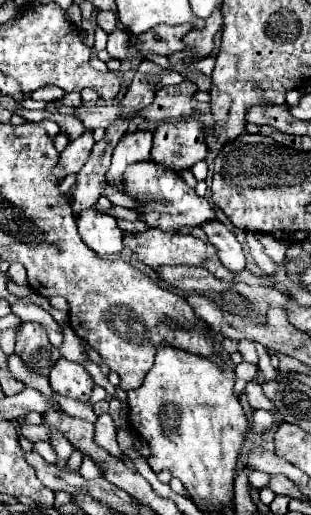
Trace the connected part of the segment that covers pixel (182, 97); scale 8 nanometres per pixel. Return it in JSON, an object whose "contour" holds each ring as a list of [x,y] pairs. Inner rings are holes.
{"contour":[[[183,81],[181,85],[163,87],[157,91],[155,101],[143,109],[137,111],[135,117],[143,117],[147,121],[169,121],[169,119],[187,119],[193,117],[191,113],[191,99],[197,93],[197,85],[193,81]]]}

